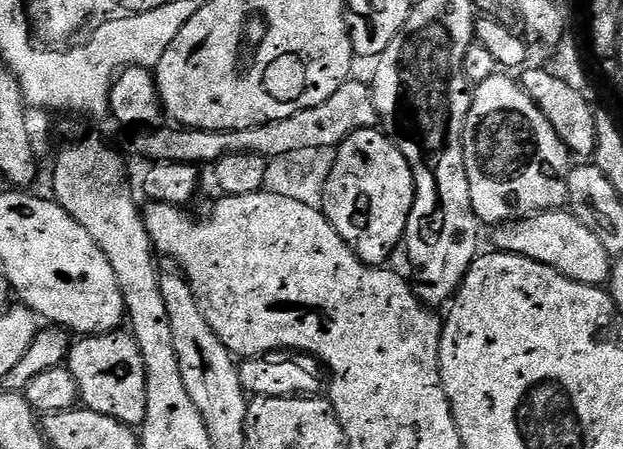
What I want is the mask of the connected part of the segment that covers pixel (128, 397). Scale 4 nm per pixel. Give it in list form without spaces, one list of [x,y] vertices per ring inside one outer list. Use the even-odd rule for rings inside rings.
[[[128,330],[103,332],[95,336],[82,335],[72,345],[67,357],[67,366],[77,383],[82,405],[99,414],[107,414],[130,426],[139,426],[145,421],[147,410],[147,386],[143,354],[133,333]]]

